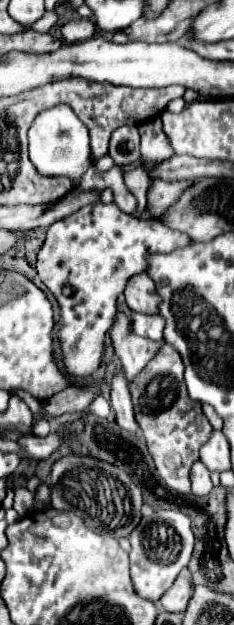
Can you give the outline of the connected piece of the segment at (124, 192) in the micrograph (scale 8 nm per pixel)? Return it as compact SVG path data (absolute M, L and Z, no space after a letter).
M62 104L62 106L52 106L52 108L40 112L28 130L28 142L30 142L28 144L30 162L42 176L66 176L72 182L74 190L78 190L78 192L88 192L88 190L102 192L106 188L112 188L114 200L118 202L118 206L122 206L122 210L126 210L126 214L136 212L138 202L122 180L124 168L112 166L106 172L100 172L96 168L96 160L92 160L92 154L90 154L90 138L88 138L86 124L74 114L74 110L70 110L70 106Z

